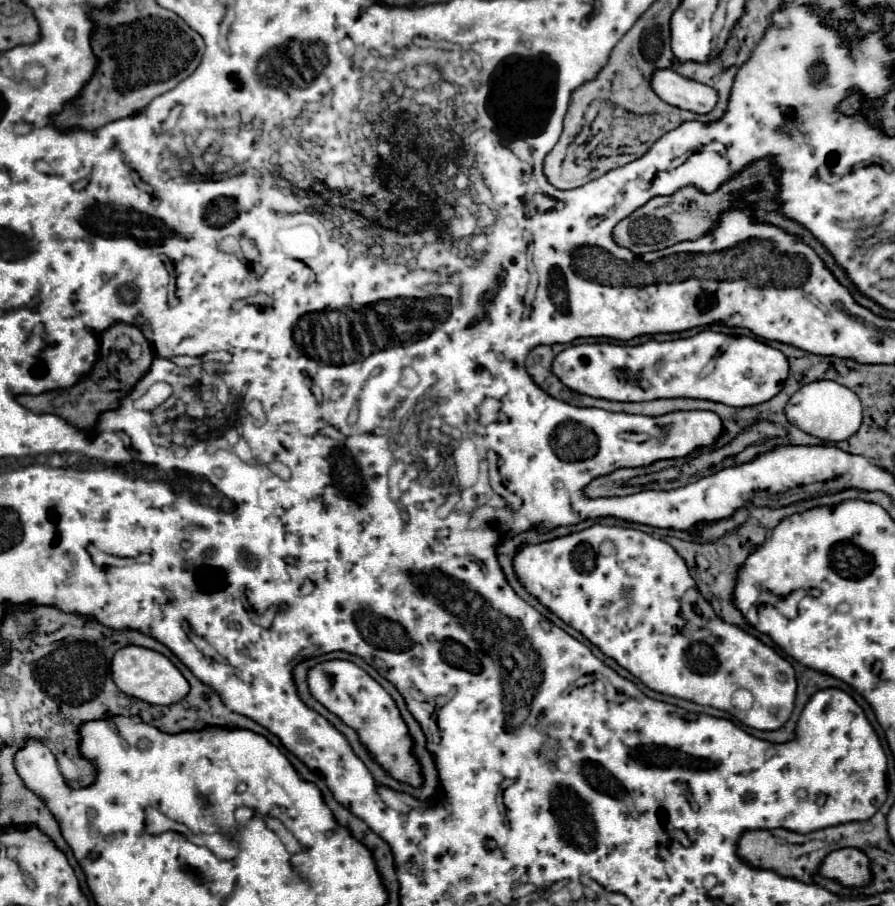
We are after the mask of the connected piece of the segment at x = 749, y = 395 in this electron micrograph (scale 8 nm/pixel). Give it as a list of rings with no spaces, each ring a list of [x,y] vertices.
[[[702,331],[686,340],[670,340],[656,342],[650,340],[640,346],[620,346],[620,344],[576,344],[566,348],[556,356],[554,374],[562,380],[564,386],[579,394],[616,400],[616,402],[650,402],[658,398],[694,398],[694,400],[712,400],[726,406],[756,406],[766,400],[772,400],[788,378],[788,358],[748,336],[732,338],[726,334],[712,331]]]

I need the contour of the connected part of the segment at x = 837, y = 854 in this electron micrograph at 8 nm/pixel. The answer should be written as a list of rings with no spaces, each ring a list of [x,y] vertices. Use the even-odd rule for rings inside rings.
[[[840,848],[824,856],[818,874],[842,886],[870,886],[872,870],[868,856],[858,848]]]

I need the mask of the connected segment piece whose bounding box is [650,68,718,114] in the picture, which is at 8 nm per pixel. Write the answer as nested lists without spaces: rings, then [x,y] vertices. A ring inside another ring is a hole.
[[[668,68],[654,70],[652,78],[650,78],[650,84],[652,84],[652,90],[664,102],[668,102],[672,106],[680,106],[684,110],[698,112],[698,114],[710,112],[712,106],[718,100],[716,90],[712,90],[710,86],[704,86],[700,82],[682,78]]]

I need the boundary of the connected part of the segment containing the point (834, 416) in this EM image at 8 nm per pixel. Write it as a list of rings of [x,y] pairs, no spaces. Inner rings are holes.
[[[800,388],[786,404],[786,418],[792,418],[794,426],[798,426],[800,430],[806,430],[808,434],[818,436],[824,442],[842,442],[858,432],[862,422],[862,406],[856,394],[852,392],[830,392],[828,388]]]

